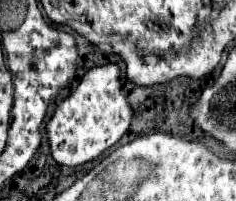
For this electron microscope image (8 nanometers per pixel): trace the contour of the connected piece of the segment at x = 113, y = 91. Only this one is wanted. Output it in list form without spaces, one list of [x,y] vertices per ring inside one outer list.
[[[105,63],[89,69],[75,91],[71,91],[71,95],[57,107],[55,115],[47,123],[47,135],[53,159],[59,165],[77,167],[93,161],[129,131],[133,109],[127,101],[119,75],[121,67],[117,63]]]

